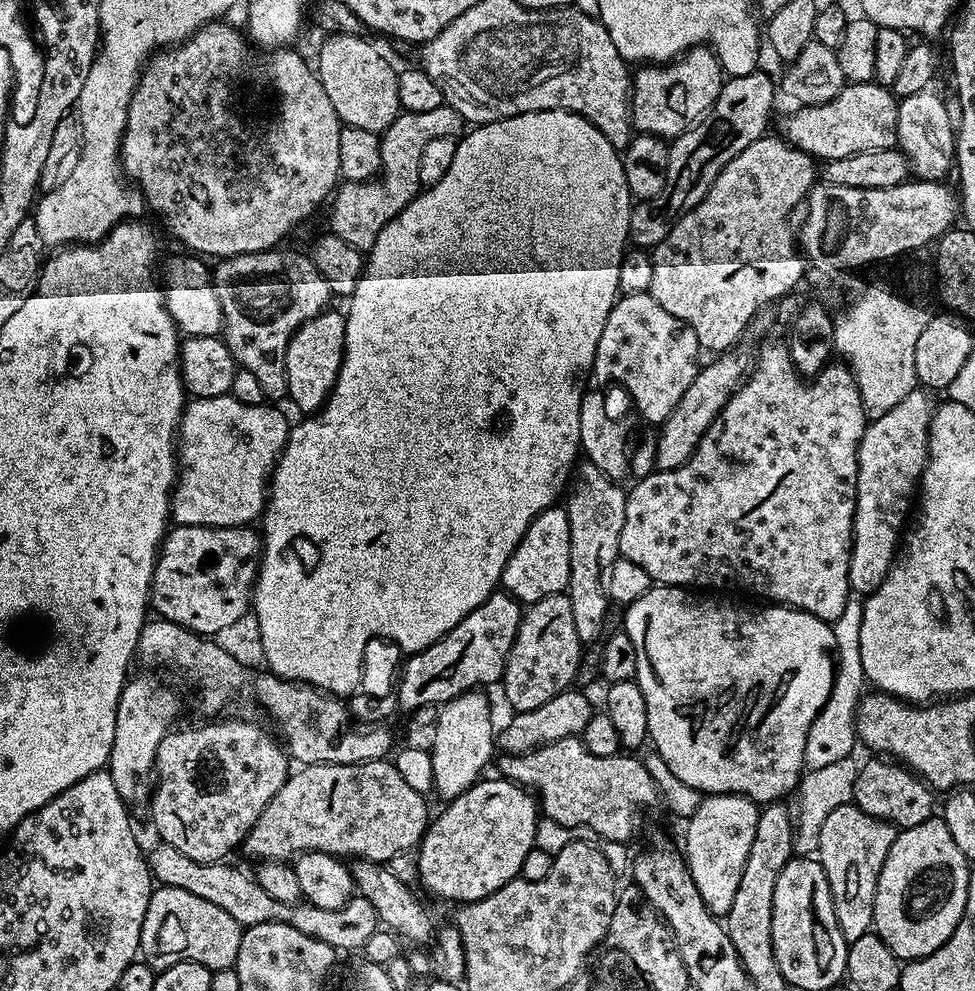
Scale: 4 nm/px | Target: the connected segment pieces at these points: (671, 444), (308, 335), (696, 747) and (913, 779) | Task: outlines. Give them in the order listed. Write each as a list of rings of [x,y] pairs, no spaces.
[[[729,350],[709,360],[712,361],[705,368],[703,365],[697,371],[694,382],[686,386],[686,394],[682,394],[678,406],[674,406],[672,413],[659,425],[660,437],[654,445],[654,459],[655,467],[661,472],[674,470],[690,459],[701,440],[707,436],[709,426],[719,418],[721,410],[732,393],[740,387],[750,368],[749,361],[747,364],[736,350]]]
[[[332,311],[320,312],[300,325],[292,333],[289,344],[286,346],[284,376],[288,383],[287,399],[293,400],[304,414],[318,412],[320,407],[328,401],[328,396],[340,373],[346,334],[345,313]]]
[[[653,586],[642,598],[627,605],[623,631],[627,632],[634,650],[638,654],[635,682],[646,698],[648,734],[651,747],[665,760],[678,779],[686,786],[696,788],[701,794],[735,794],[755,800],[757,805],[767,806],[785,799],[787,792],[795,793],[800,777],[805,771],[803,751],[806,750],[807,732],[817,714],[830,698],[833,673],[835,634],[833,625],[819,620],[814,614],[800,608],[787,606],[760,606],[743,608],[740,604],[727,604],[724,600],[711,600],[711,595],[697,594],[684,586]]]
[[[872,758],[860,765],[858,782],[854,782],[853,801],[866,814],[888,824],[895,824],[897,829],[913,828],[922,822],[933,819],[932,796],[929,788],[919,776],[901,766],[891,758]]]

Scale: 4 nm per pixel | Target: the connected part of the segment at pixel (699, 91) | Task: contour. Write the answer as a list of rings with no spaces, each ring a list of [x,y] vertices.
[[[708,46],[688,49],[679,58],[659,66],[640,66],[630,80],[632,126],[637,133],[675,138],[687,132],[714,106],[726,73]]]

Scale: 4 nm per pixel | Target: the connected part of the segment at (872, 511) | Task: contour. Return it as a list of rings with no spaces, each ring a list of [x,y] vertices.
[[[924,390],[906,394],[894,410],[875,417],[860,439],[856,517],[852,523],[852,557],[848,571],[853,593],[876,592],[898,555],[904,519],[908,516],[908,507],[911,504],[913,507],[920,478],[928,464],[928,431],[932,425],[934,403],[927,395],[931,396]]]

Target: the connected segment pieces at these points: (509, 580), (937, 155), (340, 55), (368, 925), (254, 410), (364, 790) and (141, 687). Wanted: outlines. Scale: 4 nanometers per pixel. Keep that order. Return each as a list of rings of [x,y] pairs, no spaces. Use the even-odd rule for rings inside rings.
[[[553,506],[530,522],[526,534],[518,542],[514,554],[506,562],[500,575],[503,591],[519,600],[521,605],[537,604],[547,596],[561,595],[568,587],[570,578],[570,522],[568,509]]]
[[[936,90],[910,94],[899,101],[896,143],[908,157],[919,179],[943,181],[944,175],[953,171],[956,158],[954,116],[948,113],[943,98]]]
[[[332,34],[320,48],[320,57],[314,60],[314,71],[322,82],[322,90],[330,98],[334,110],[338,114],[341,125],[358,130],[370,130],[371,132],[382,134],[391,124],[396,121],[402,109],[398,102],[398,82],[397,73],[392,72],[388,65],[388,60],[368,41],[364,36],[341,36]]]
[[[163,842],[157,843],[157,848],[147,853],[148,868],[152,872],[152,879],[157,885],[178,890],[190,890],[190,894],[198,894],[198,898],[206,898],[206,902],[214,902],[214,906],[226,910],[230,918],[234,918],[241,926],[261,924],[262,922],[282,922],[294,926],[296,930],[309,934],[326,942],[339,951],[360,950],[370,934],[379,927],[379,917],[366,898],[355,895],[348,900],[346,906],[338,910],[322,910],[307,902],[287,904],[278,902],[278,898],[270,898],[266,890],[251,875],[248,876],[240,868],[231,868],[228,862],[203,864],[186,858],[186,854],[178,854],[174,846]]]
[[[231,394],[210,398],[198,396],[185,403],[178,425],[176,483],[170,493],[170,516],[177,525],[239,528],[263,517],[272,469],[288,441],[290,427],[290,420],[276,408],[279,407],[264,402],[247,405]]]
[[[388,758],[375,760],[374,762],[362,762],[361,764],[305,764],[297,767],[295,771],[289,775],[287,782],[280,787],[278,794],[274,794],[274,798],[270,798],[266,810],[262,810],[258,822],[248,832],[248,837],[246,837],[242,845],[242,852],[245,852],[248,856],[253,856],[253,861],[256,862],[262,860],[288,862],[299,856],[301,852],[329,852],[331,856],[341,858],[392,862],[392,859],[394,859],[399,852],[404,852],[407,848],[415,849],[420,841],[424,839],[424,832],[430,823],[428,804],[424,800],[427,800],[425,793],[410,787],[407,782],[403,780],[402,774],[398,774],[395,763]]]
[[[140,676],[137,680],[132,678],[125,683],[118,702],[114,746],[110,750],[110,758],[106,765],[106,770],[114,778],[114,786],[118,786],[118,794],[125,804],[147,805],[151,801],[156,751],[160,740],[169,731],[168,723],[175,718],[179,706],[175,696],[164,685],[158,684],[148,676]]]

